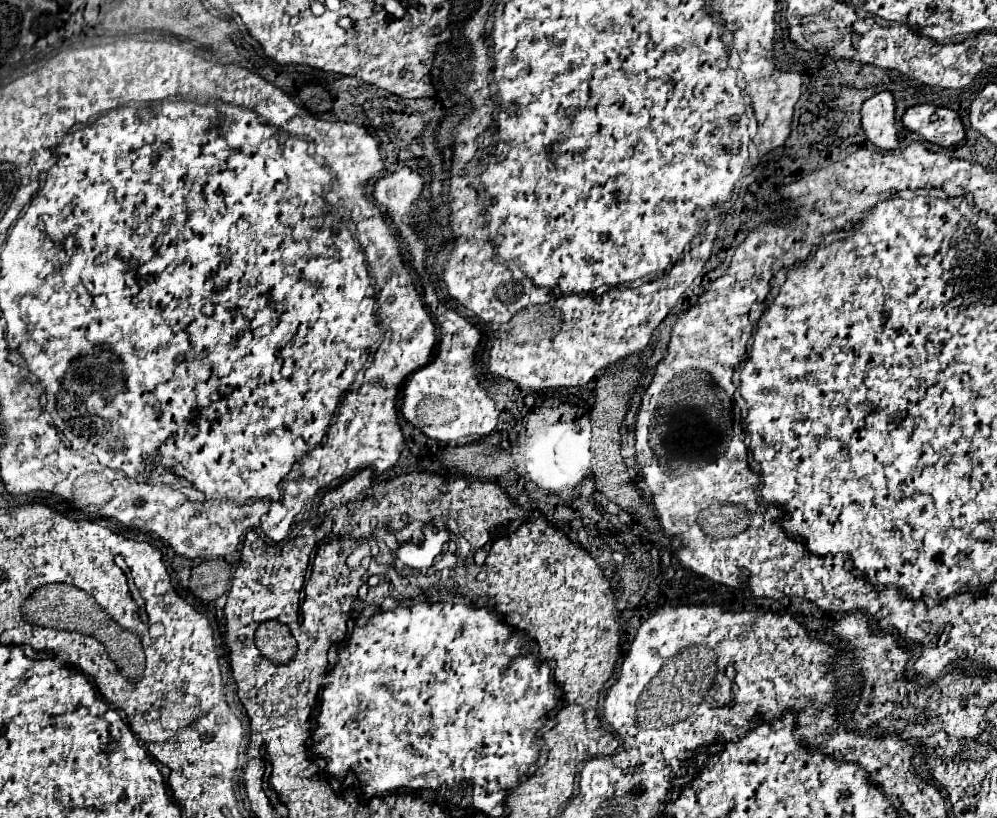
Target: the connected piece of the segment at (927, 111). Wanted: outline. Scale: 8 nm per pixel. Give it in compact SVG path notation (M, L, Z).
M916 105L904 113L902 121L908 131L920 133L926 141L940 147L958 145L958 141L966 137L960 115L946 107Z

